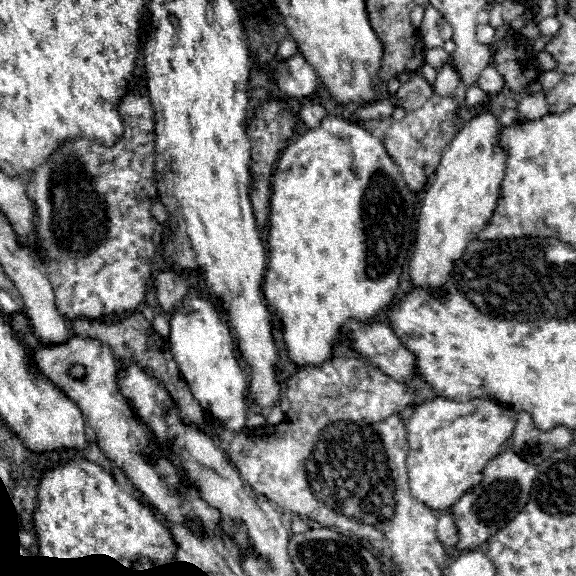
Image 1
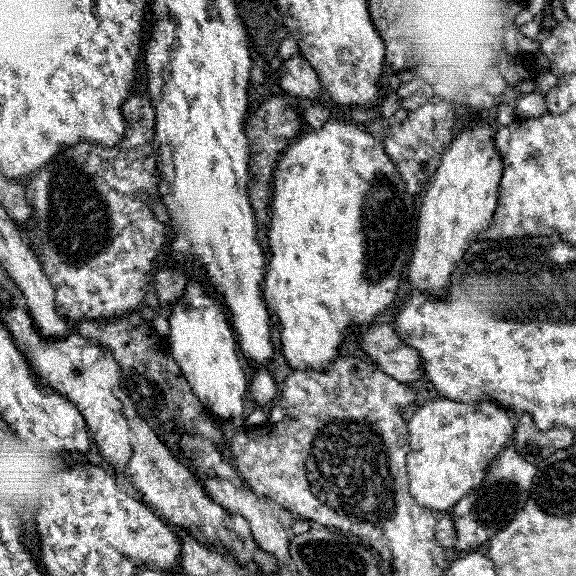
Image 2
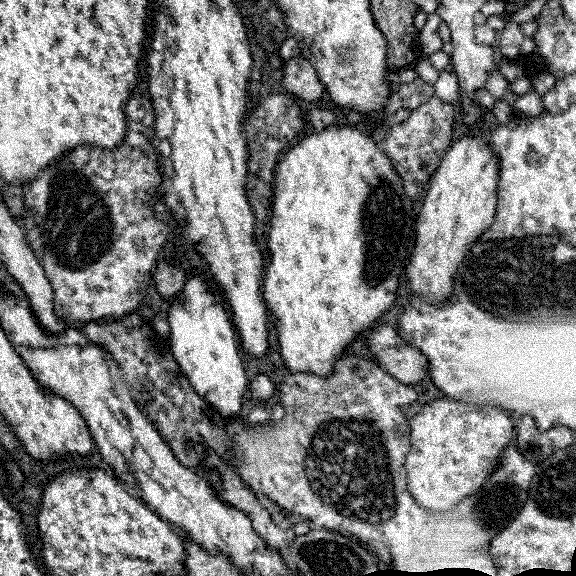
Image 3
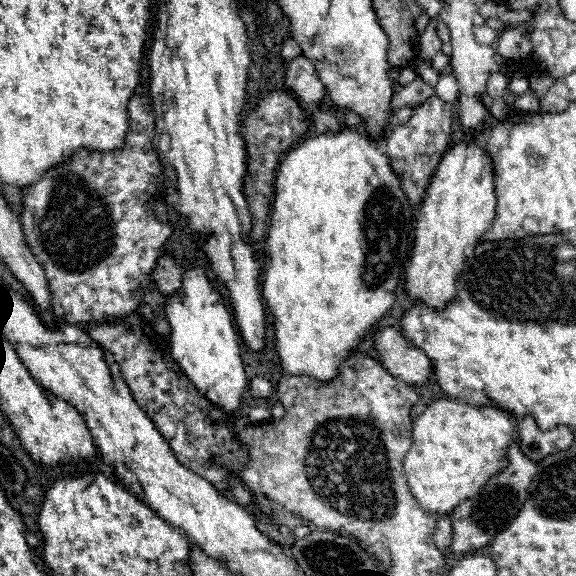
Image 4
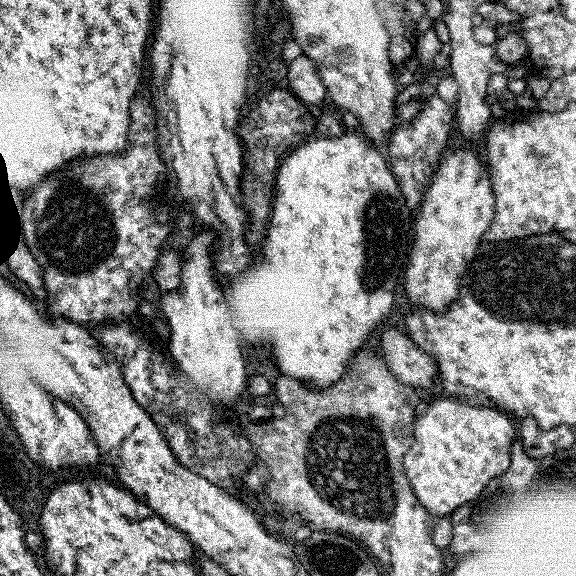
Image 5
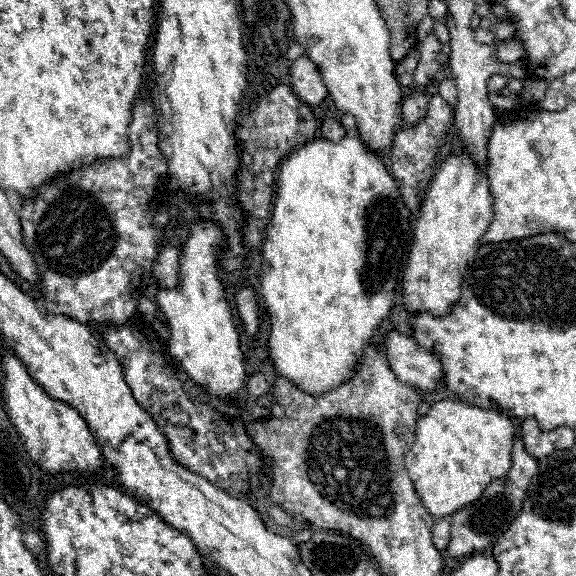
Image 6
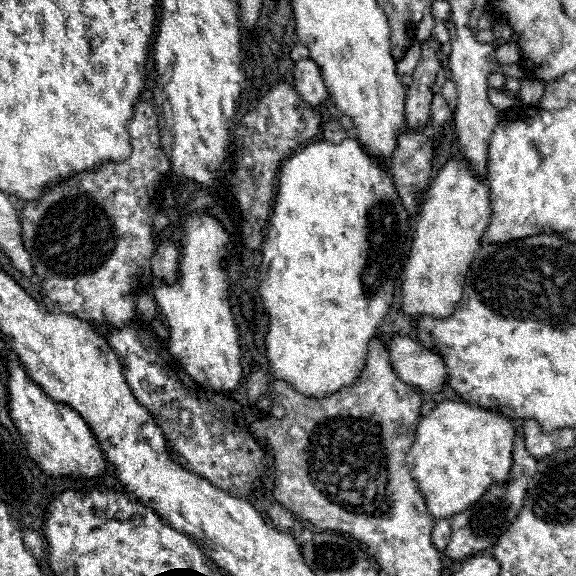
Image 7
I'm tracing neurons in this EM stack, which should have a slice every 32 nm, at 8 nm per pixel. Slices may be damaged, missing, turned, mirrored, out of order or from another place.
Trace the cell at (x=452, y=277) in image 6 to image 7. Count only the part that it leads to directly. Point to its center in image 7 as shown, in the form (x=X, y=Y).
(x=448, y=233)

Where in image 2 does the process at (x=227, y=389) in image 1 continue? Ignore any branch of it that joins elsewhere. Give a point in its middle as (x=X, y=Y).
(x=201, y=340)

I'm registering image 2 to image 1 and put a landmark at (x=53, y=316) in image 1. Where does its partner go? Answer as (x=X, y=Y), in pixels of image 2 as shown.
(x=53, y=316)

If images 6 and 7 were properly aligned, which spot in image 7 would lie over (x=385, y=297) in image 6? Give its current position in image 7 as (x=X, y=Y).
(x=385, y=297)

